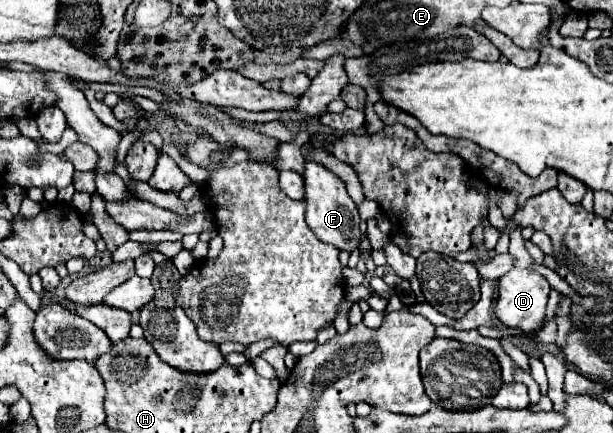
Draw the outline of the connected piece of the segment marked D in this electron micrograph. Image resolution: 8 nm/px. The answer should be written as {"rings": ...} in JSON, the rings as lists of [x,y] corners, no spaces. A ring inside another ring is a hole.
{"rings":[[[513,229],[509,237],[511,237],[509,253],[515,257],[515,267],[499,279],[499,295],[497,295],[497,303],[495,303],[495,317],[505,327],[519,329],[519,331],[529,335],[529,333],[535,333],[535,331],[541,329],[551,287],[549,287],[545,277],[541,277],[539,273],[535,273],[529,267],[533,263],[533,259],[529,255],[529,251],[525,249],[525,239],[521,237],[521,229]]]}

